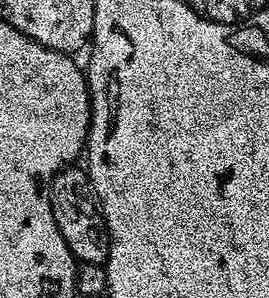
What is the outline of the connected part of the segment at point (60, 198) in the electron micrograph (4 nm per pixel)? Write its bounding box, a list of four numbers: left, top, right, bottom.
[51,167,109,264]

